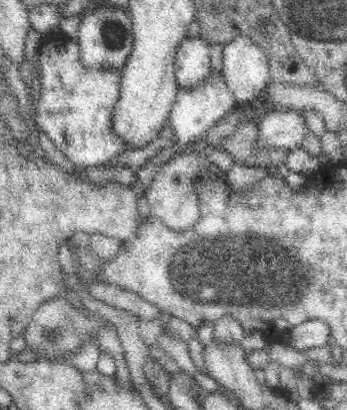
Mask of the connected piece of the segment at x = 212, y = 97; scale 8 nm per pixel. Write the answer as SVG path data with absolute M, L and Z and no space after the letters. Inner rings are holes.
M212 71L207 73L207 75L203 77L203 81L199 81L195 87L187 89L180 88L168 117L170 124L173 126L177 143L175 142L175 144L167 147L167 149L163 150L159 155L155 155L155 157L152 157L145 165L136 170L136 180L139 180L145 193L149 189L152 179L163 161L173 159L175 156L183 153L191 143L201 138L201 135L203 135L207 129L211 129L211 126L215 125L215 123L235 105L237 105L237 103L234 101L231 90L227 87L221 71L219 73Z

